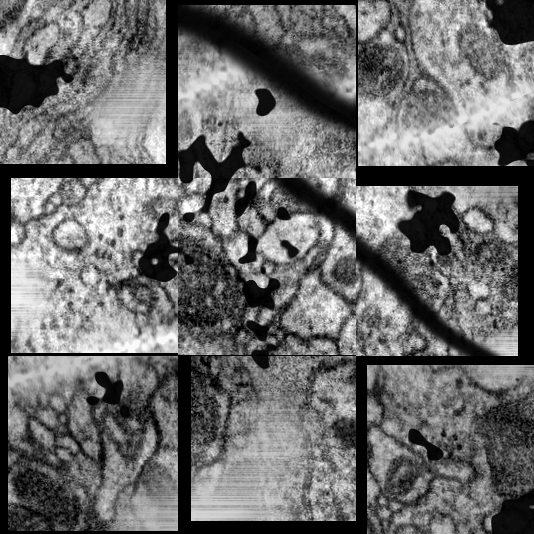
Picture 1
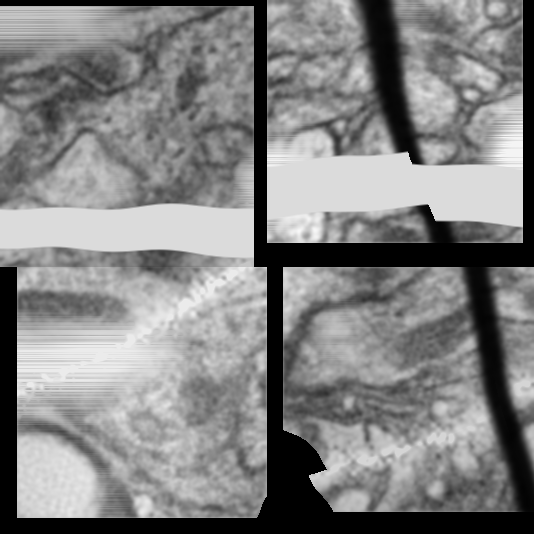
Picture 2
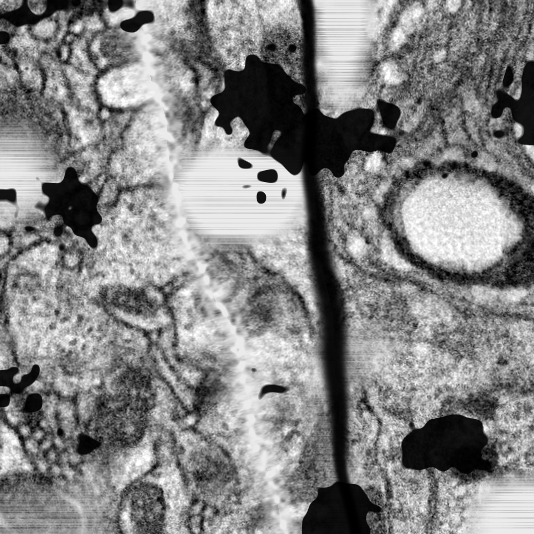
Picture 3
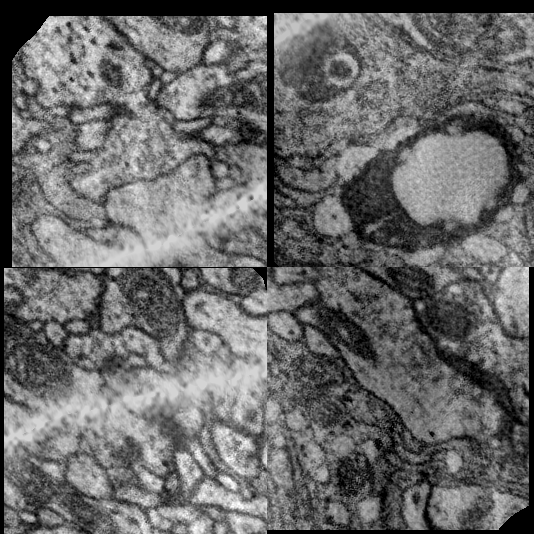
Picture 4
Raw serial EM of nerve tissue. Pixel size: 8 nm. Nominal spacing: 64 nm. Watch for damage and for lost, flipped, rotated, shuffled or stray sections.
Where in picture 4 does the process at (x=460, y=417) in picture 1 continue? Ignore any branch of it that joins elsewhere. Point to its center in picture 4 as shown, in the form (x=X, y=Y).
(x=76, y=57)

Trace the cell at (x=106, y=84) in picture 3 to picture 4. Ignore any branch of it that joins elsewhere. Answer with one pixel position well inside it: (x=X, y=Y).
(x=518, y=302)

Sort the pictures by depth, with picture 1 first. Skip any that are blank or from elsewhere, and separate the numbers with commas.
1, 3, 2, 4

